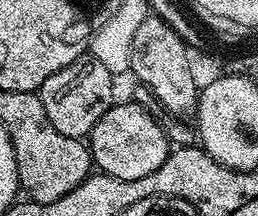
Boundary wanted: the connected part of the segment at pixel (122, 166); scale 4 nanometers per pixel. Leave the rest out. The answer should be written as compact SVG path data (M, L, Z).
M132 101L114 102L91 129L87 146L98 172L119 177L123 181L135 181L135 177L147 177L147 173L155 173L171 150L160 121Z

